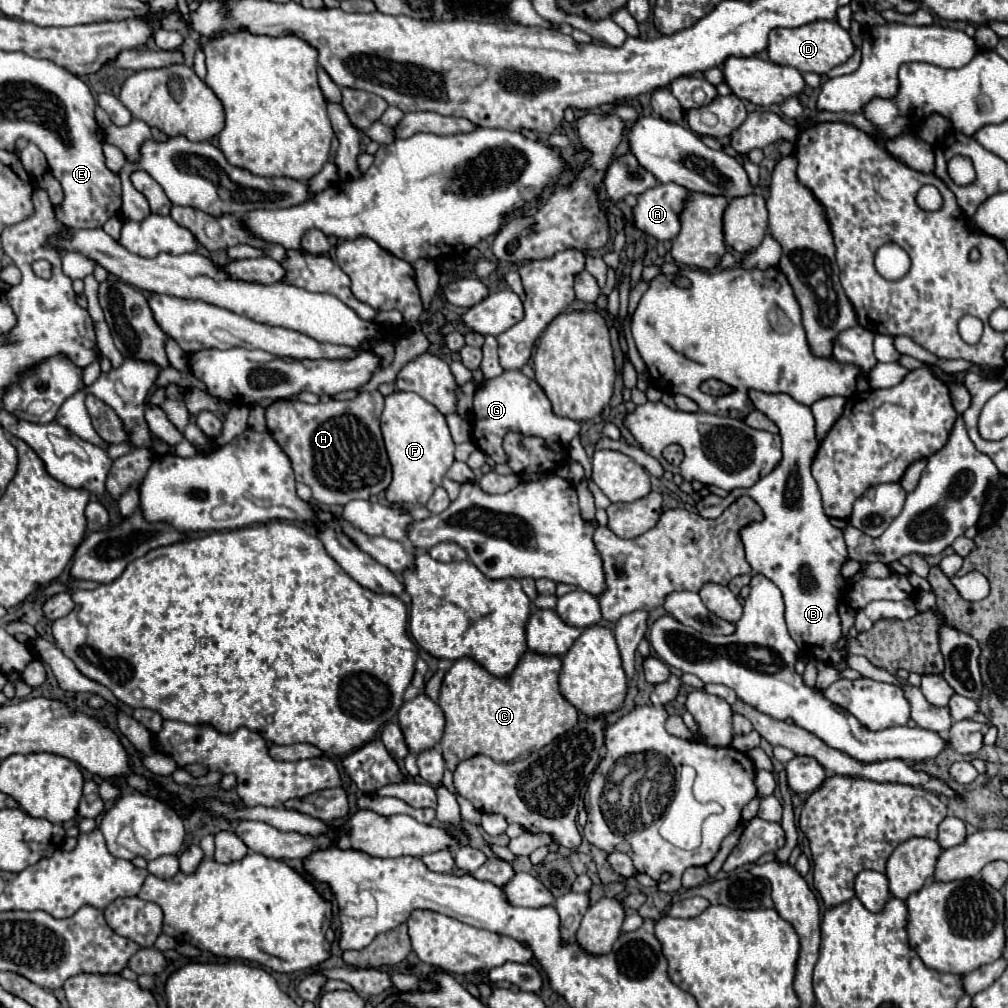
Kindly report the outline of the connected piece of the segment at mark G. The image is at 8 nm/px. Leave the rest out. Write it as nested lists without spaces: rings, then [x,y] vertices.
[[[504,371],[500,377],[484,381],[482,387],[474,395],[474,413],[476,413],[476,423],[472,431],[474,443],[480,451],[488,453],[496,463],[506,461],[506,455],[502,451],[502,439],[508,429],[520,431],[524,435],[542,437],[546,445],[554,451],[568,449],[570,441],[580,431],[578,421],[564,419],[552,413],[552,405],[548,397],[544,395],[542,387],[528,377],[522,377],[520,371]]]

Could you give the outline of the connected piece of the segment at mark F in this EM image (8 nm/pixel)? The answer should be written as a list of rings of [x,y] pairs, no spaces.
[[[396,391],[385,397],[382,435],[392,465],[392,483],[386,489],[386,499],[390,503],[426,503],[454,463],[454,441],[446,417],[420,395]]]

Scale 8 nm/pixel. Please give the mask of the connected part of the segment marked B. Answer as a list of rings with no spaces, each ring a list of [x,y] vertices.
[[[752,389],[750,399],[758,411],[768,415],[778,425],[782,437],[782,461],[772,473],[748,489],[734,489],[726,499],[718,495],[704,497],[696,505],[698,513],[706,519],[718,519],[740,495],[750,495],[764,509],[764,521],[752,521],[740,529],[740,537],[746,547],[746,561],[754,571],[750,571],[750,575],[734,577],[728,587],[734,595],[738,595],[754,575],[762,573],[768,577],[784,595],[786,625],[800,651],[824,663],[840,663],[846,659],[846,653],[834,645],[842,633],[836,603],[840,587],[846,583],[846,579],[842,579],[838,573],[842,563],[848,559],[848,553],[842,531],[830,525],[830,519],[822,509],[820,489],[810,475],[810,465],[818,449],[812,411],[784,393],[768,395]]]

